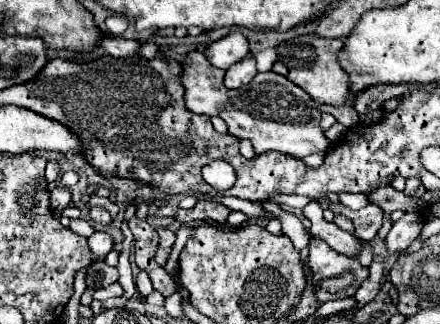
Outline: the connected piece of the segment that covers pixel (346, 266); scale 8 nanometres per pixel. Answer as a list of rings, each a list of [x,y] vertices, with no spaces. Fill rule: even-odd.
[[[312,237],[310,243],[308,243],[308,249],[310,249],[310,267],[314,271],[314,297],[320,303],[352,297],[356,293],[356,289],[362,285],[362,281],[366,281],[368,275],[370,275],[368,267],[362,267],[358,257],[348,257],[348,255],[338,253],[322,239]],[[344,271],[354,271],[356,273],[356,281],[354,281],[354,285],[350,289],[340,291],[340,293],[328,293],[326,289],[320,287],[322,279],[336,277],[336,275],[340,275]]]

